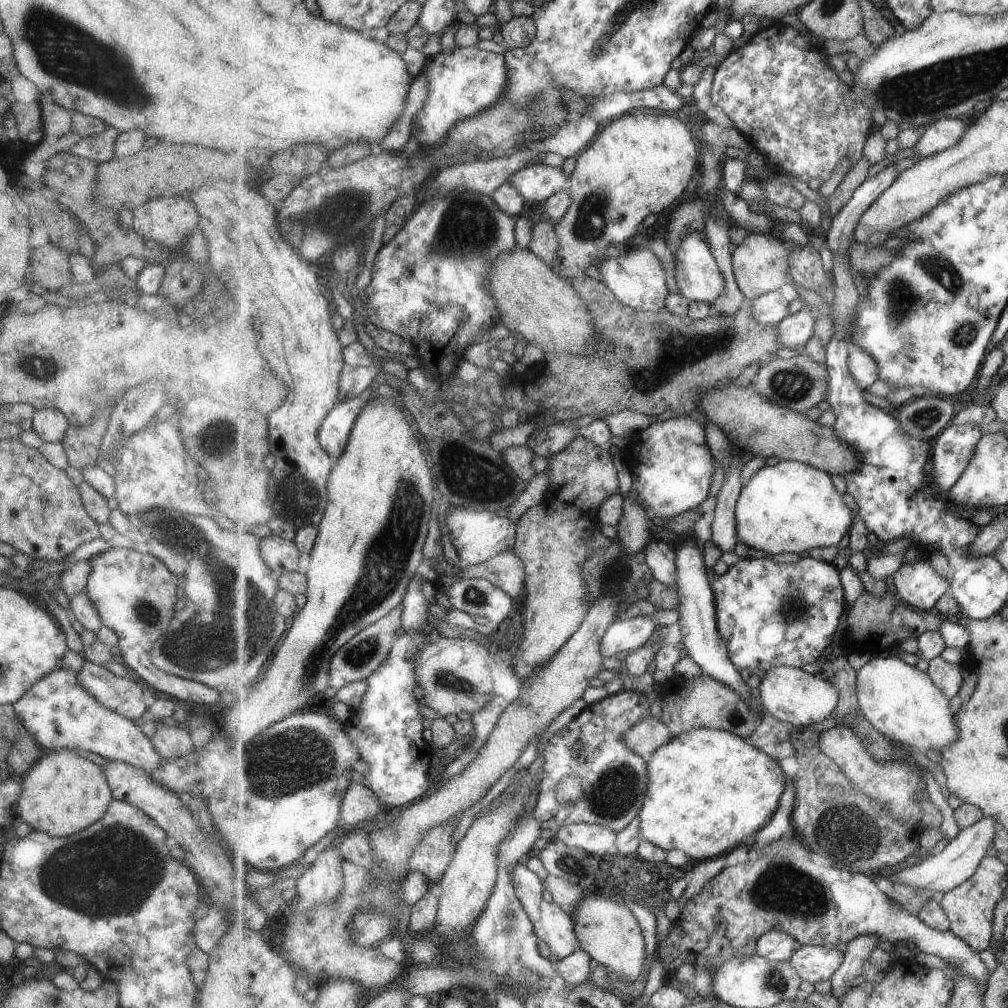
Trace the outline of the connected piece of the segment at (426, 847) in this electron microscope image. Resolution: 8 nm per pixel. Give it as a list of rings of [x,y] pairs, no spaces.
[[[444,824],[433,827],[413,851],[409,859],[410,872],[419,870],[429,882],[440,882],[455,856],[454,828]]]

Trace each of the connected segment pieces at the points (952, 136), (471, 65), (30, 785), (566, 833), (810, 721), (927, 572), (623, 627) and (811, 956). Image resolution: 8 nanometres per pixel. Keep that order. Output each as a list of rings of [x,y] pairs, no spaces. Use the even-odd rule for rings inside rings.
[[[944,118],[923,129],[921,138],[914,144],[917,151],[912,159],[919,162],[922,158],[940,153],[955,146],[968,129],[963,120]]]
[[[457,47],[453,52],[439,52],[426,59],[422,71],[430,80],[430,95],[415,120],[416,137],[421,147],[434,147],[462,120],[477,116],[496,103],[508,83],[508,66],[503,53],[475,47]]]
[[[67,749],[42,754],[25,772],[16,800],[16,818],[33,831],[68,837],[95,822],[112,801],[98,764]]]
[[[573,823],[560,828],[555,841],[561,841],[572,847],[585,849],[595,857],[617,855],[617,832],[601,825]]]
[[[773,667],[755,690],[762,708],[777,720],[791,723],[794,727],[807,727],[832,717],[840,704],[840,692],[832,682],[820,674],[809,674],[795,667]]]
[[[924,556],[919,562],[905,564],[892,576],[894,586],[896,588],[898,598],[905,604],[918,608],[920,611],[931,612],[935,611],[937,603],[948,593],[952,588],[951,583],[947,578],[943,578],[937,570],[931,568],[928,556]]]
[[[657,609],[653,616],[641,616],[615,621],[605,633],[602,640],[602,653],[609,658],[619,652],[634,651],[645,646],[649,638],[653,636],[653,630],[657,630],[669,624],[680,622],[680,612]]]
[[[803,945],[792,956],[790,963],[801,977],[817,984],[821,980],[831,980],[846,959],[846,948],[840,946]]]

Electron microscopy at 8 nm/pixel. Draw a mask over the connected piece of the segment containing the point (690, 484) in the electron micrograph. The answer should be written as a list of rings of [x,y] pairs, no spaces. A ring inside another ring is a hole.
[[[698,408],[683,416],[655,421],[640,431],[639,446],[628,455],[633,473],[633,489],[652,524],[667,531],[665,524],[673,517],[697,510],[709,494],[717,460],[709,448],[705,424],[708,418]]]

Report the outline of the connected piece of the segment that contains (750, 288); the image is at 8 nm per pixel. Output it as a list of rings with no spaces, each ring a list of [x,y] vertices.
[[[771,232],[751,233],[745,236],[743,242],[733,250],[732,263],[735,278],[749,302],[771,291],[779,291],[779,288],[794,280],[791,262],[794,244],[788,240],[775,238]]]

